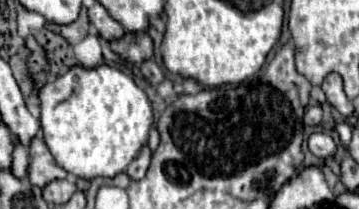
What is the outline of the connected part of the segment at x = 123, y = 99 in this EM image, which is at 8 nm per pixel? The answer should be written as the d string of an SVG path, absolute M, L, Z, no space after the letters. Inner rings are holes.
M73 66L67 74L47 82L39 92L41 102L41 130L47 148L51 150L57 166L67 170L69 174L85 180L93 180L97 176L115 178L117 174L125 172L129 162L139 154L141 146L147 142L149 128L153 124L151 102L147 94L135 84L131 74L113 66L97 66L97 68L83 68Z

